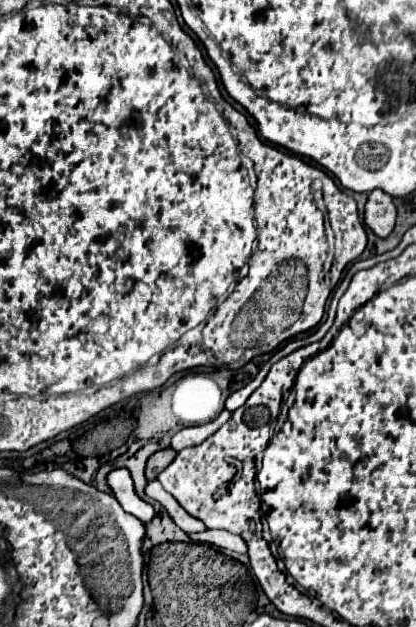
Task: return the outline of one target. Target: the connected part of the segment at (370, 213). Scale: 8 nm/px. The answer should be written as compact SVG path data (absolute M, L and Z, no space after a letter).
M374 189L368 195L364 209L364 223L378 237L388 237L392 233L396 223L396 207L394 207L394 199L386 195L382 189Z

